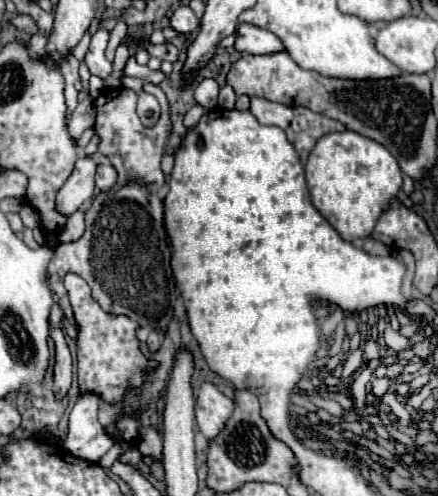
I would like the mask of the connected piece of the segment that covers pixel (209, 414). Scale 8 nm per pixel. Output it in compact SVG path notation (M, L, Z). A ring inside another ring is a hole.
M202 383L196 401L196 423L206 439L214 439L222 431L222 423L232 415L234 401L222 395L212 383Z

